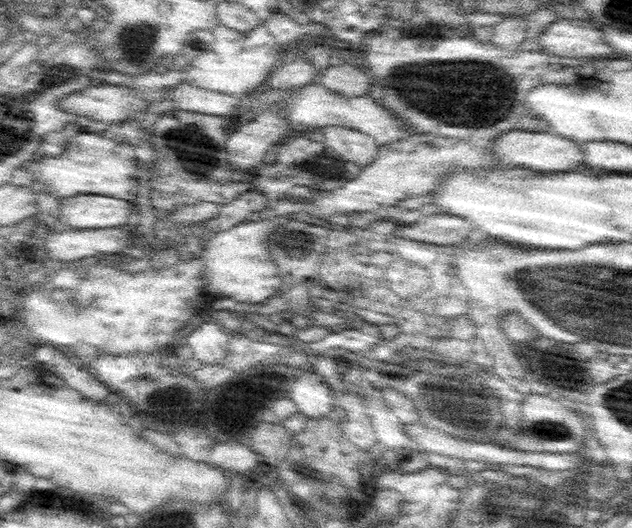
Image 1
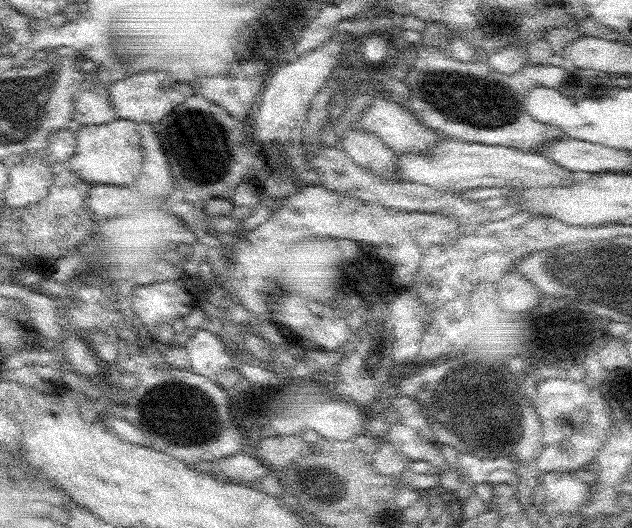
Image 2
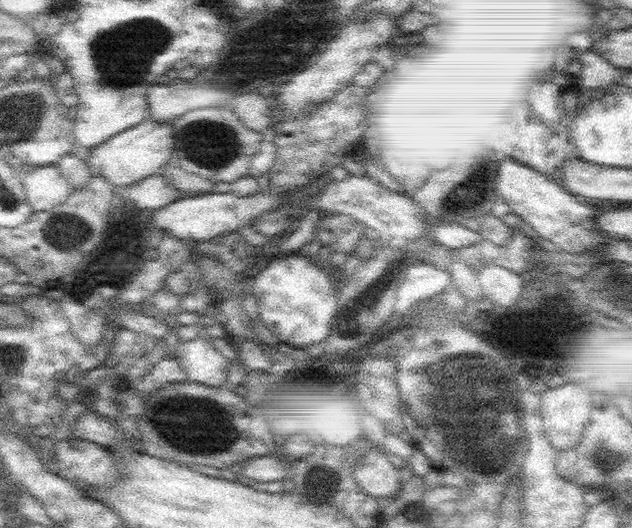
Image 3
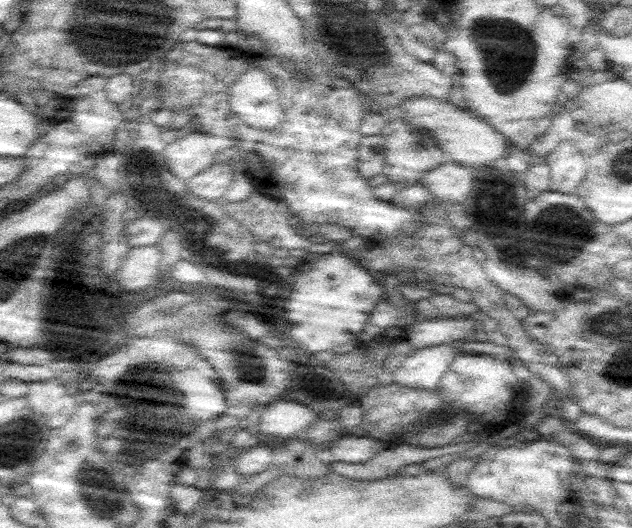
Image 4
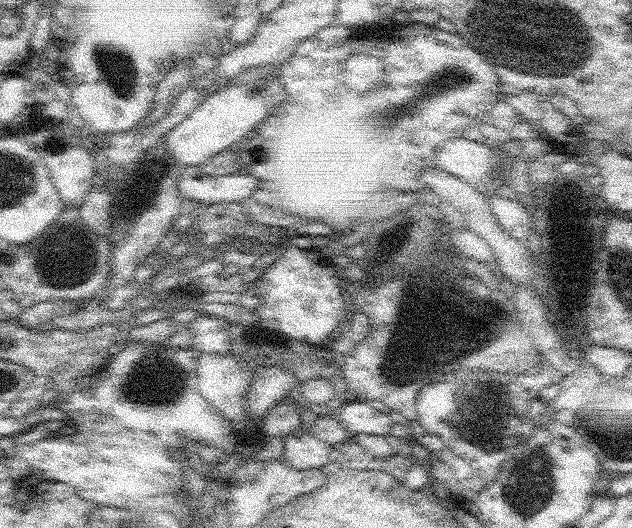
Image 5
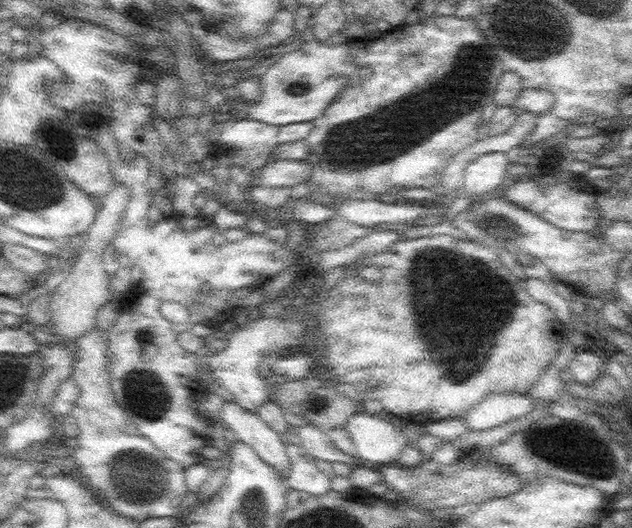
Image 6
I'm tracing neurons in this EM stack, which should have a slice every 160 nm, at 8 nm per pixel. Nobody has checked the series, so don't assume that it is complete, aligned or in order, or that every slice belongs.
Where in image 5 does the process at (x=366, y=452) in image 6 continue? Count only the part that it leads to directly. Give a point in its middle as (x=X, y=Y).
(x=360, y=419)

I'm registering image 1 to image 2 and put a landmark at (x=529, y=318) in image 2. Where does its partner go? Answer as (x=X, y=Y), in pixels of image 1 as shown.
(x=516, y=336)

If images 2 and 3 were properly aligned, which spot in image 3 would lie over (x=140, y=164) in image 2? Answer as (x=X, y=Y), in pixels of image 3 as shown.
(x=148, y=166)

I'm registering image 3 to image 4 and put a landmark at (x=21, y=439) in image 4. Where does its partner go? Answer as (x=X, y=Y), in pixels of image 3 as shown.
(x=603, y=447)

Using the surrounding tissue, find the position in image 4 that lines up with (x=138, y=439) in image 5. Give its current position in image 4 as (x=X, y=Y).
(x=486, y=439)

